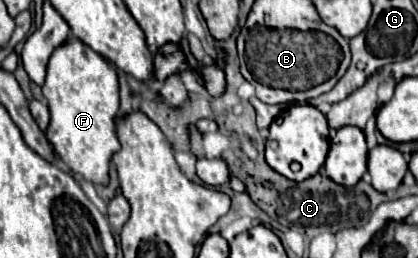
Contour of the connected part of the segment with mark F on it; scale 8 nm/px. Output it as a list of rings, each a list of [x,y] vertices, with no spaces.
[[[68,39],[66,45],[58,47],[48,63],[48,77],[42,85],[42,93],[50,107],[50,125],[46,129],[46,139],[52,143],[54,157],[60,159],[72,173],[82,175],[94,185],[108,185],[108,167],[112,155],[120,149],[116,139],[116,115],[118,115],[118,77],[116,69],[88,45],[76,39]]]

